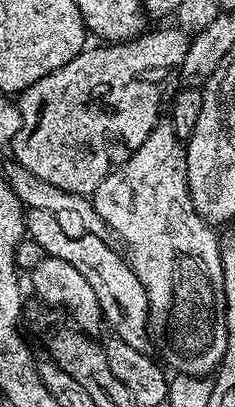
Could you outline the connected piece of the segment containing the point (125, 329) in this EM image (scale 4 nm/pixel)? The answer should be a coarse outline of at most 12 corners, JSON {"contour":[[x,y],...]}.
{"contour":[[47,210],[26,214],[43,252],[69,263],[104,311],[118,336],[148,352],[149,306],[128,260],[107,241],[70,238]]}

